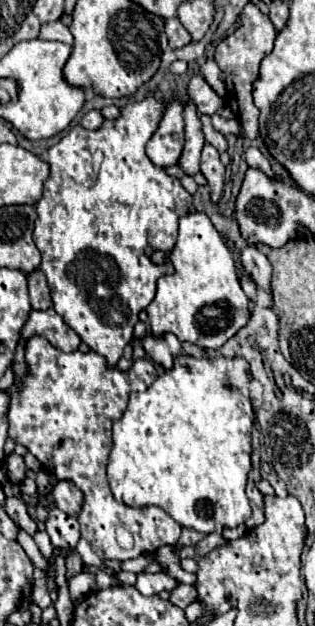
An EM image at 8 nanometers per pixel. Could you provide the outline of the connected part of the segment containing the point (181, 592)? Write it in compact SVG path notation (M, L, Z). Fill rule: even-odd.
M179 585L171 591L171 603L185 609L189 603L197 601L197 587L195 585Z

